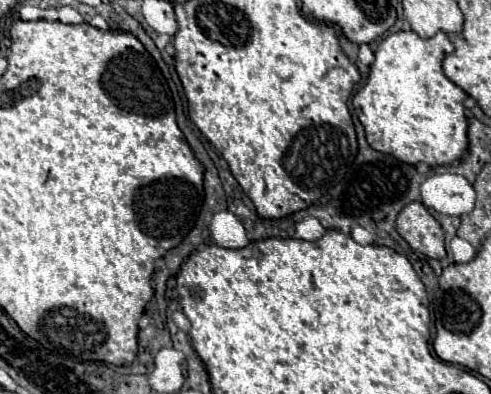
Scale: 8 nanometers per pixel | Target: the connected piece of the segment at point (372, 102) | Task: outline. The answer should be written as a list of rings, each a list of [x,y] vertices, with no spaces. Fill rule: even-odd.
[[[396,32],[382,40],[376,50],[376,60],[370,66],[368,82],[362,90],[358,90],[352,98],[354,112],[364,126],[368,144],[378,150],[386,152],[406,164],[426,162],[428,166],[444,166],[456,162],[468,148],[468,120],[464,112],[464,98],[466,92],[450,82],[442,72],[442,60],[446,50],[454,50],[452,42],[444,32],[438,32],[432,38],[420,38],[416,32]]]

